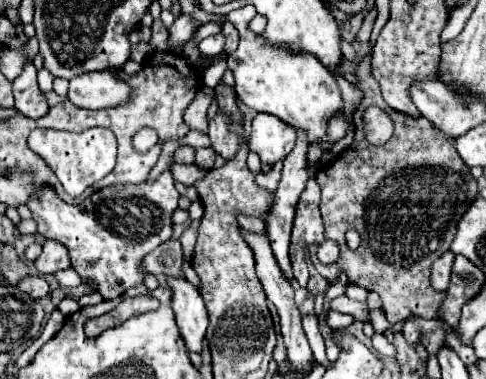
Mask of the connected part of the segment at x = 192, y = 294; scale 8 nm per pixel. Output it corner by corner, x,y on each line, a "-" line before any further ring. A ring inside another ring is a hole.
168,277
168,285
174,291
172,307
176,313
180,333
186,341
186,347
188,347
188,351
200,353
204,335
206,335
206,327
208,327
208,313
202,303
202,295
186,279

